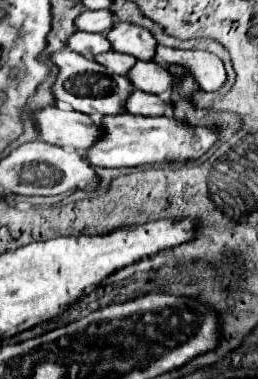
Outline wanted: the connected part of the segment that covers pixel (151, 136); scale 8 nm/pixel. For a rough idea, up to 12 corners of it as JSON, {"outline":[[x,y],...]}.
{"outline":[[129,112],[103,116],[93,166],[195,160],[217,130]]}

